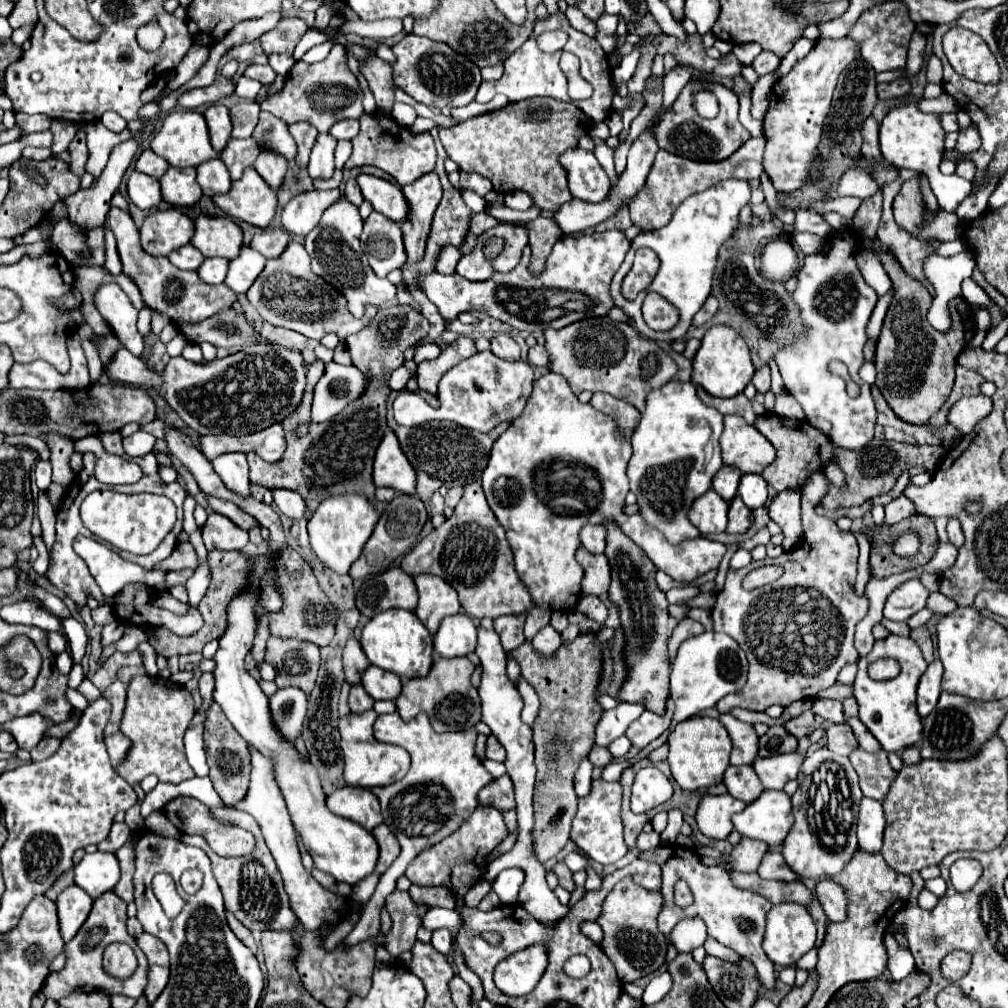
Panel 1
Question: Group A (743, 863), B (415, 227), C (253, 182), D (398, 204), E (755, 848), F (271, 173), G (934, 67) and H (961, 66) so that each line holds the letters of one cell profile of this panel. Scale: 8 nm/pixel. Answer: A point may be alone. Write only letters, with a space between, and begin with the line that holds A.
A E
B
C
D
F
G
H

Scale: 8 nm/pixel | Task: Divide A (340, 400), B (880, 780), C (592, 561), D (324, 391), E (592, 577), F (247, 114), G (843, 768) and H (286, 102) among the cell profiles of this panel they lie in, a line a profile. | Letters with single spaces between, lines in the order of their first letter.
A D
B
C E
F
G
H

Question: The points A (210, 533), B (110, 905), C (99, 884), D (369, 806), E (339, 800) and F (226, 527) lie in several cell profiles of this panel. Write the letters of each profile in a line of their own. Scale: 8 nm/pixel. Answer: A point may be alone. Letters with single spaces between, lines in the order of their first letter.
A F
B
C
D E

